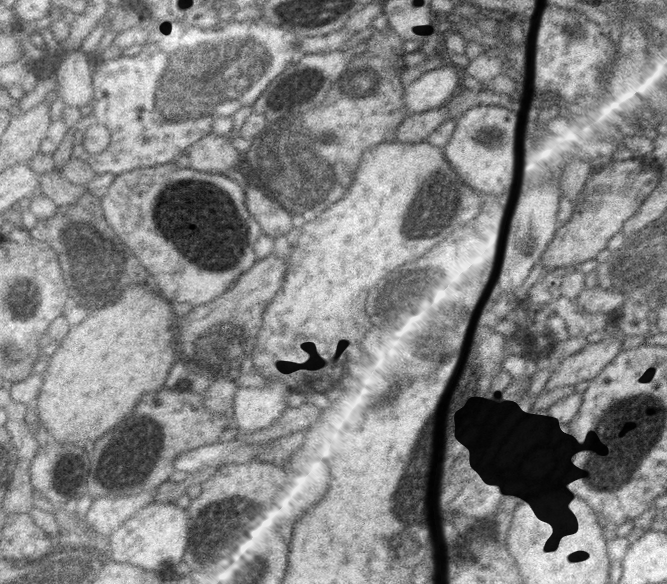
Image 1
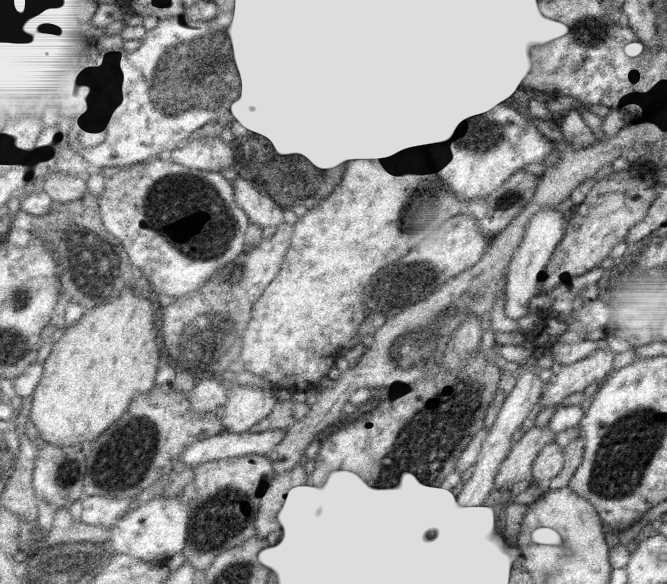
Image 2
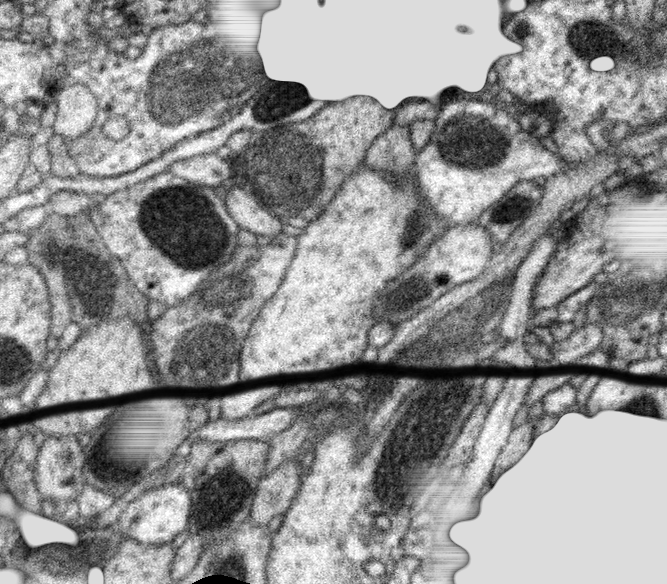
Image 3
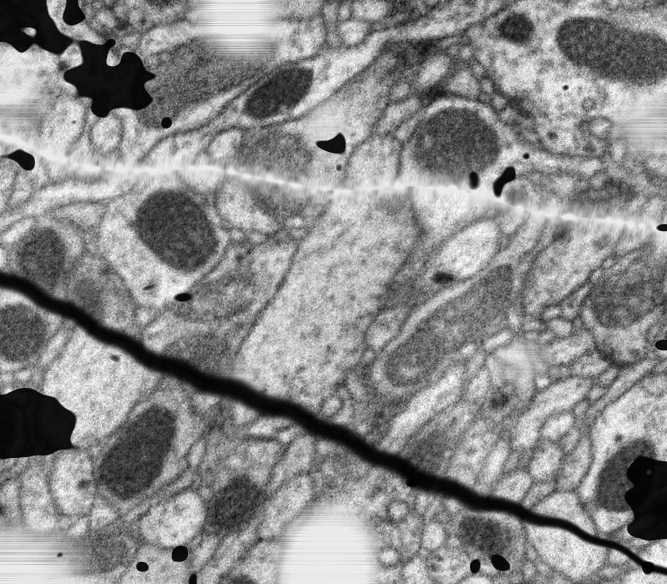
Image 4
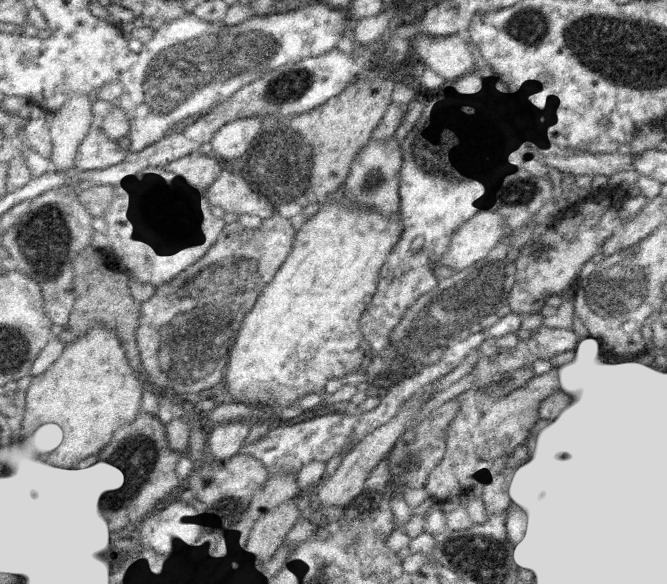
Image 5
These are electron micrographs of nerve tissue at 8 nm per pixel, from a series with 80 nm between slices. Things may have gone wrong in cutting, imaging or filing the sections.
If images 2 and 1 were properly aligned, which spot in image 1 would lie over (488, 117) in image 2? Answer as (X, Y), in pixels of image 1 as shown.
(500, 124)

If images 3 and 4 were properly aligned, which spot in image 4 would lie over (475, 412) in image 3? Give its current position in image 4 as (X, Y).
(474, 446)

